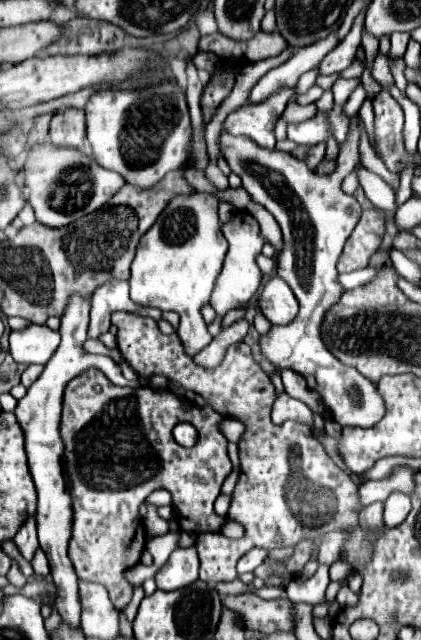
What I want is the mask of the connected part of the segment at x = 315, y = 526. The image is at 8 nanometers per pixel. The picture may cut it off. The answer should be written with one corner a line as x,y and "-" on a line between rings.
114,312
112,314
112,324
118,326
118,350
122,352
124,360
134,368
136,374
150,378
154,374
164,374
168,380
180,382
180,386
200,394
204,400
212,404
214,410
220,414
232,414
240,422
246,424
246,432
240,440
240,462
242,462
242,474
236,484
236,490
232,494
232,504
228,518
236,520
238,524
244,526
246,534
240,540
226,538
222,533
202,533
198,535
196,550
200,556
200,580
204,582
228,582
236,578
236,562
250,550
250,548
266,548
266,550
276,550
276,548
288,548
296,546
302,540
318,540
324,536
324,532
346,532
348,540
344,542
344,550
340,554
346,558
352,570
358,570
362,564
368,564
372,560
374,544
380,536
380,528
376,530
366,530
360,524
360,494
358,494
358,484
350,474
340,470
330,456
326,454
324,446
312,436
312,428
308,424
298,424
298,422
284,422
282,426
274,426
270,422
270,408
272,408
272,382
268,374
254,362
250,354
250,346
244,342
238,342
228,348
224,362
218,368
206,370
200,368
184,354
184,346
178,338
178,334
164,336
158,330
156,320
152,318
142,318
134,316
130,312

